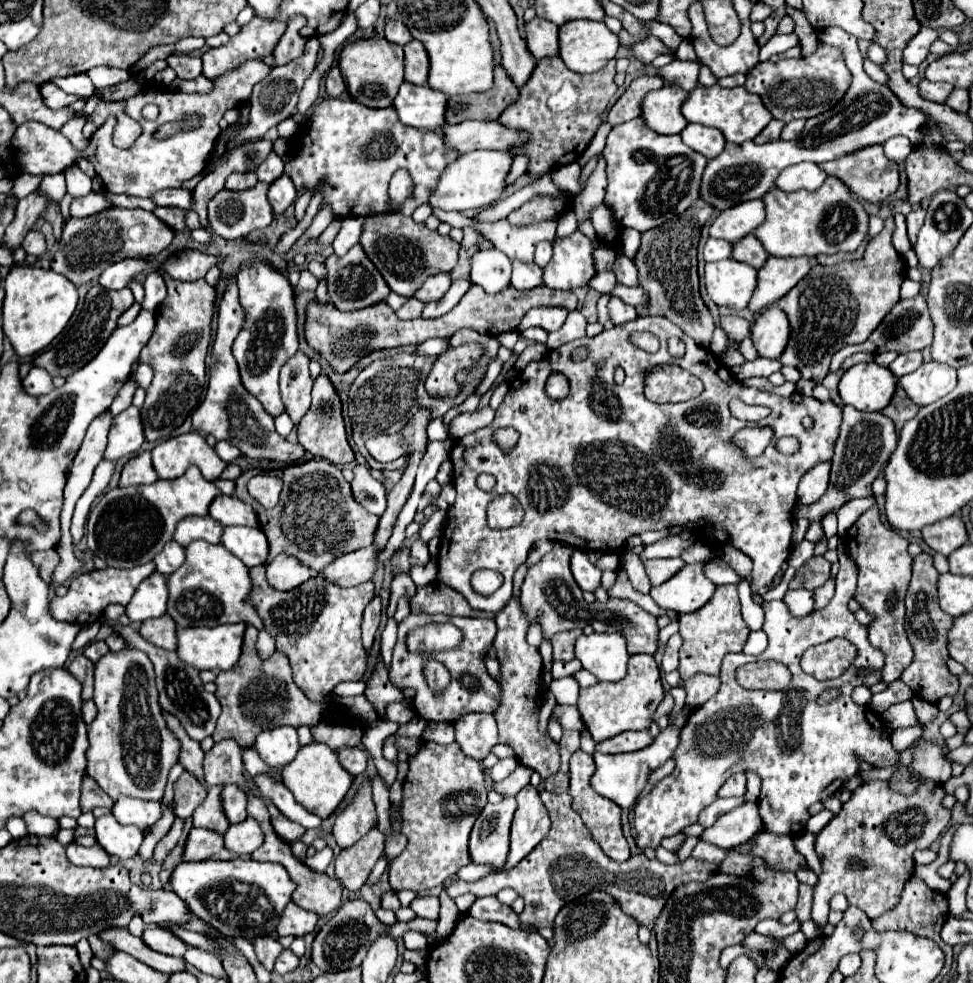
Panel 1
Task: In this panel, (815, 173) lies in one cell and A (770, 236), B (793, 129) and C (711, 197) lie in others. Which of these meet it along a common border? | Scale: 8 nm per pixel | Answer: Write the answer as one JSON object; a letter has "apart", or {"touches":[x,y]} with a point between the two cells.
{"A":{"touches":[800,188]},"B":"apart","C":{"touches":[794,164]}}

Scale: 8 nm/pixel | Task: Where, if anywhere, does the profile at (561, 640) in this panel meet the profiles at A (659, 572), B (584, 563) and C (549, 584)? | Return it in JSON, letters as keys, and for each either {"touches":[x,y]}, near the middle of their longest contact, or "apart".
{"A":"apart","B":"apart","C":{"touches":[565,630]}}

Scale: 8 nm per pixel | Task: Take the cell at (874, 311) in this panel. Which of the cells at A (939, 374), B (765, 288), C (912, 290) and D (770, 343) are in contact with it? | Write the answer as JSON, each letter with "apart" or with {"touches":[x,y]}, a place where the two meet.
{"A":"apart","B":{"touches":[797,283]},"C":{"touches":[900,288]},"D":{"touches":[789,328]}}

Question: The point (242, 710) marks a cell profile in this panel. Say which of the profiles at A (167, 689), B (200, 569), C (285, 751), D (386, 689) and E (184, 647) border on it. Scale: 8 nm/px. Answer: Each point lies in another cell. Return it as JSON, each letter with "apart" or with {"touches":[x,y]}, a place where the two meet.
{"A":{"touches":[219,713]},"B":{"touches":[253,626]},"C":{"touches":[272,728]},"D":{"touches":[372,705]},"E":{"touches":[240,652]}}

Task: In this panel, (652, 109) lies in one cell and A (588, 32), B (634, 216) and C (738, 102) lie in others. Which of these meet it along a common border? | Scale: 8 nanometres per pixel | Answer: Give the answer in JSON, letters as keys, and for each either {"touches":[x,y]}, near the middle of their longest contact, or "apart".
{"A":"apart","B":{"touches":[654,130]},"C":{"touches":[681,111]}}

